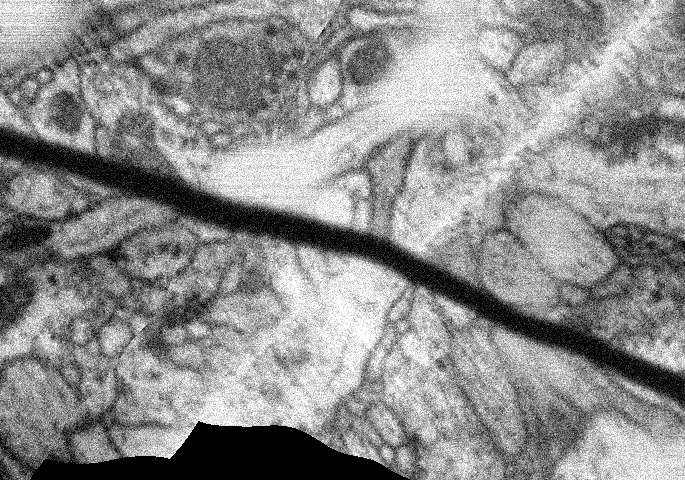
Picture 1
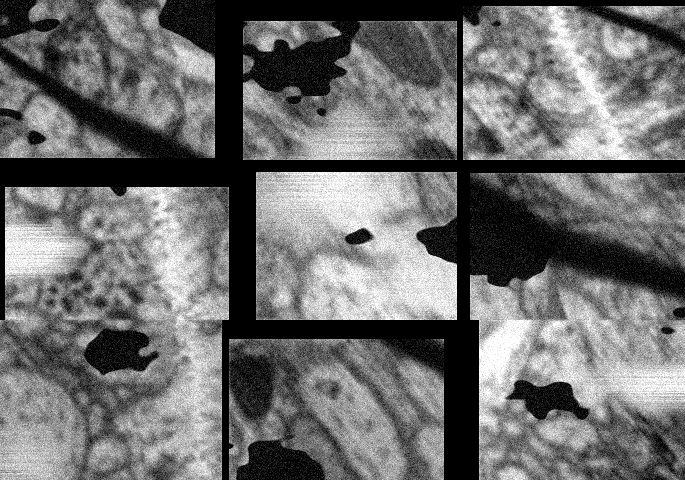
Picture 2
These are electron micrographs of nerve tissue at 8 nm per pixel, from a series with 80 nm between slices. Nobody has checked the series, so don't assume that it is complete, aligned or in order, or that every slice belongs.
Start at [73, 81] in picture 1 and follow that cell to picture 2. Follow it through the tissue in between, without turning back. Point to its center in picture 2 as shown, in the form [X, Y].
[518, 126]

